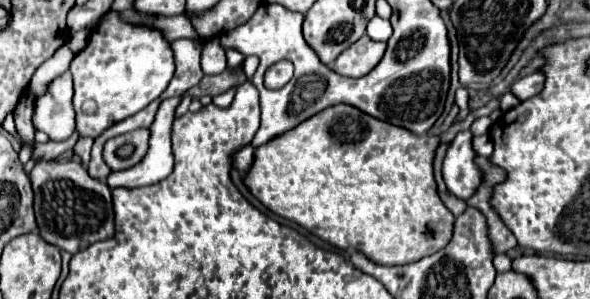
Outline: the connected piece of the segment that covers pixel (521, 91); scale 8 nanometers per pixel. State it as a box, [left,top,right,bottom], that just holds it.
[511,72,543,100]

